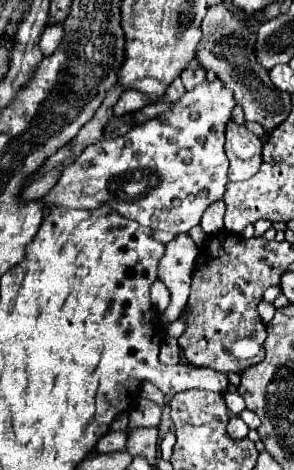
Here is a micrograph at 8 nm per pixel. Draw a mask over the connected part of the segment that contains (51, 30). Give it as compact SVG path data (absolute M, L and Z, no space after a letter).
M49 24L41 36L41 52L43 54L51 54L55 50L55 46L61 44L61 38L63 38L63 26L61 24Z

